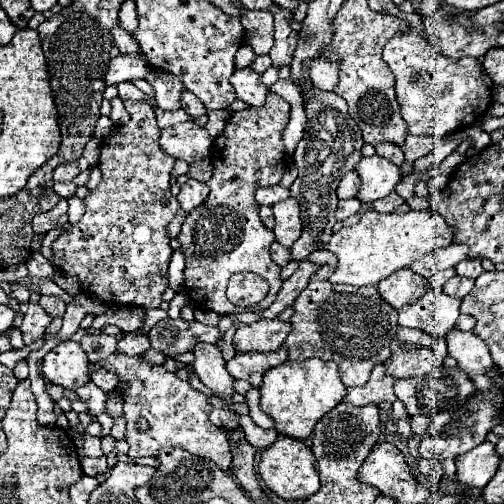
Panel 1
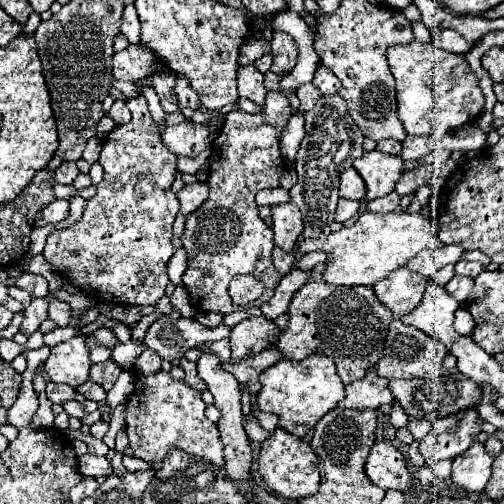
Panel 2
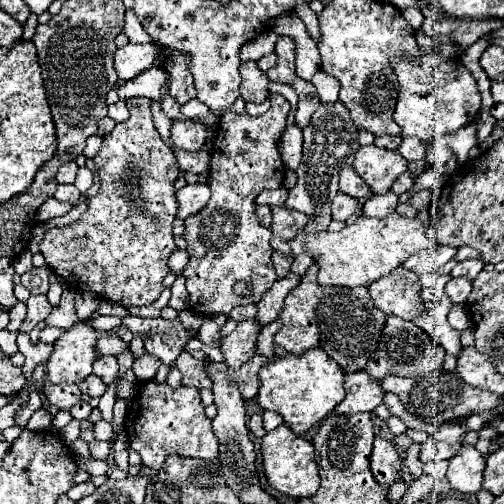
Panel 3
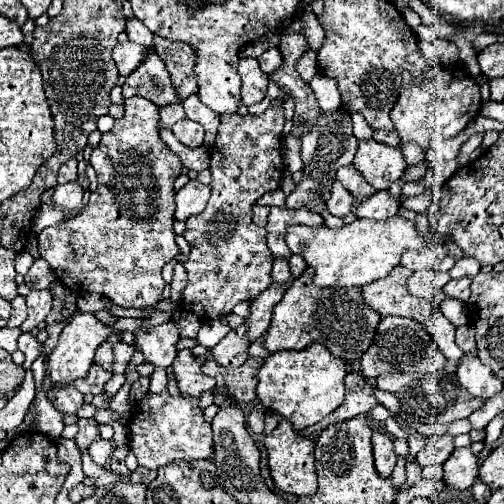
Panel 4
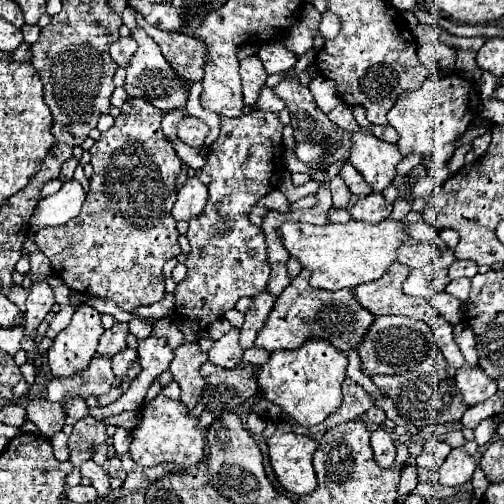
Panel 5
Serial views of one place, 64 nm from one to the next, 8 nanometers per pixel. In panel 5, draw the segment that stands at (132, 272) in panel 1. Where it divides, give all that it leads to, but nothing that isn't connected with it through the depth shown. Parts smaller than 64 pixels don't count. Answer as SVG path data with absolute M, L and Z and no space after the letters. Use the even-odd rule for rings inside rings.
M128 98L120 108L120 116L108 132L102 132L100 140L90 148L90 164L94 174L90 178L90 190L86 194L82 212L62 226L46 226L36 234L38 250L48 256L52 270L66 282L68 288L116 302L122 310L136 310L150 306L164 296L162 266L166 260L180 254L176 220L170 210L176 200L176 178L182 170L182 162L176 156L170 140L160 128L162 112L140 98Z

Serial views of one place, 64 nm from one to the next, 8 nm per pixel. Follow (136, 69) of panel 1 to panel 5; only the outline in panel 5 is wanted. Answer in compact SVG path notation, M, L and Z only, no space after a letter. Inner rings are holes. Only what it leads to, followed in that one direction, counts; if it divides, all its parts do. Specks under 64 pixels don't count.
M126 36L126 38L118 38L116 42L110 44L110 56L116 60L118 66L126 66L132 58L132 54L136 52L138 44L136 40L132 40L132 36Z

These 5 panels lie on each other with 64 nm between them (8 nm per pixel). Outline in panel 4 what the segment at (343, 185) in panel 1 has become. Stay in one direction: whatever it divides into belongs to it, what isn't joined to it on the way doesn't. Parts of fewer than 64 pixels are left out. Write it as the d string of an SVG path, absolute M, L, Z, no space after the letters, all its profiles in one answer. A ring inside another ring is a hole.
M342 166L342 168L338 168L336 178L338 178L338 180L344 184L344 188L346 188L352 196L356 196L356 198L368 198L368 196L372 196L372 194L376 192L372 186L366 184L366 180L362 178L362 174L360 174L354 166Z

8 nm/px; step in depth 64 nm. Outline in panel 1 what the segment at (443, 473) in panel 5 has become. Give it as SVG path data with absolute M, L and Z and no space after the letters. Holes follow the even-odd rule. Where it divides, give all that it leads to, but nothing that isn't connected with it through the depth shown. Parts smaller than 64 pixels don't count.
M492 442L478 444L472 452L456 458L456 480L470 488L484 488L498 468L500 456L494 452Z

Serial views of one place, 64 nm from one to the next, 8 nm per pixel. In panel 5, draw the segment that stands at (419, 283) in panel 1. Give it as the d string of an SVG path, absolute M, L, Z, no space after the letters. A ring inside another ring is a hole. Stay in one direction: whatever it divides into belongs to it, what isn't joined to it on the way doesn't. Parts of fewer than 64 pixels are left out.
M394 262L380 280L360 284L354 290L354 296L358 304L374 316L400 314L432 324L438 318L438 310L432 306L432 302L426 302L424 298L412 298L402 292L402 284L408 278L408 274L408 266Z

